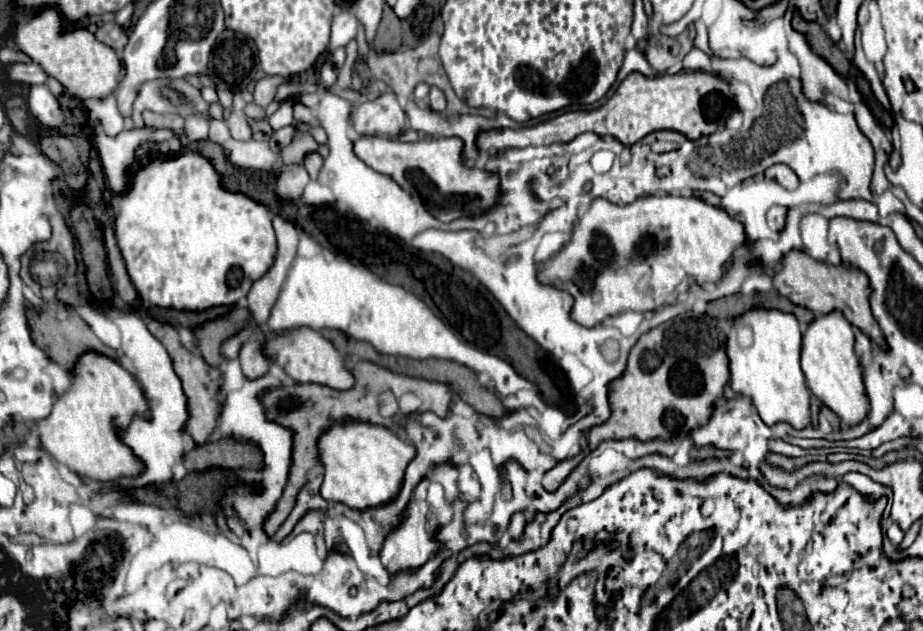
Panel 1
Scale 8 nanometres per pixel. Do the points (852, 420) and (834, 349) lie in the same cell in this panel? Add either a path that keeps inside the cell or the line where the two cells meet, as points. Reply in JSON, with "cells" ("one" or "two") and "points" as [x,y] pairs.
{"cells":"one","points":[[846,385]]}

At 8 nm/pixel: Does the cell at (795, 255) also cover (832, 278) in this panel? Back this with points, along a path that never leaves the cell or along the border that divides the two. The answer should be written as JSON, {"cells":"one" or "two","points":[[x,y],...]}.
{"cells":"one","points":[[814,271]]}

